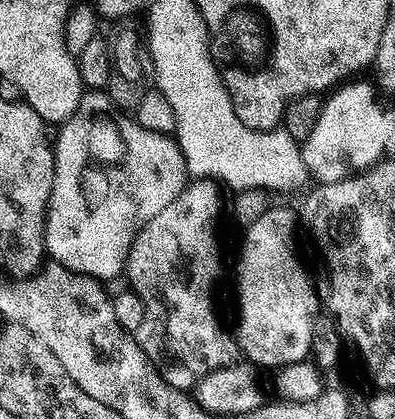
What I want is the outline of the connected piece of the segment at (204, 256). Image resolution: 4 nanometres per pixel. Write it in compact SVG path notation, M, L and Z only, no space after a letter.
M206 177L188 182L177 198L136 233L125 268L125 278L131 282L128 283L130 290L136 291L145 305L145 321L141 321L141 329L133 333L135 339L164 381L186 392L190 392L209 373L236 362L241 355L236 336L223 328L215 312L215 299L211 296L219 279L219 270L223 267L223 251L219 248L219 214L225 211L225 203L223 207L219 190L220 184Z

